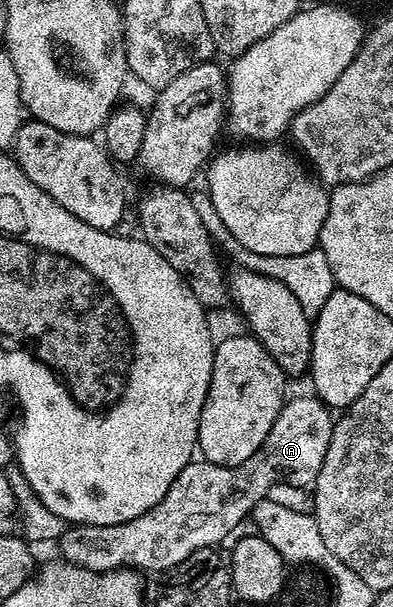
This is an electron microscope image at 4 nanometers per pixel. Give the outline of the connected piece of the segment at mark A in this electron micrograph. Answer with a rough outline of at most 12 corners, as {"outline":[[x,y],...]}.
{"outline":[[289,398],[240,465],[193,459],[148,513],[75,524],[61,558],[165,573],[266,487],[313,486],[335,420]]}

